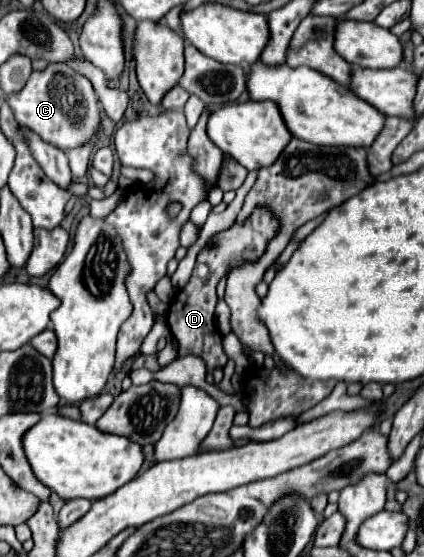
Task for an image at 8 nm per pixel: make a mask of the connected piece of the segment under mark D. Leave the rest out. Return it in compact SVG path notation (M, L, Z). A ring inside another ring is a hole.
M203 248L197 256L197 264L195 270L191 274L191 280L187 282L187 286L183 288L183 292L179 292L169 308L169 328L173 332L173 336L179 342L179 352L177 356L199 356L205 366L207 372L211 374L215 368L223 368L227 362L227 356L221 348L221 334L215 326L215 304L217 304L217 282L223 278L225 268L231 264L231 254L225 252L225 248L215 248L215 250L207 250Z

